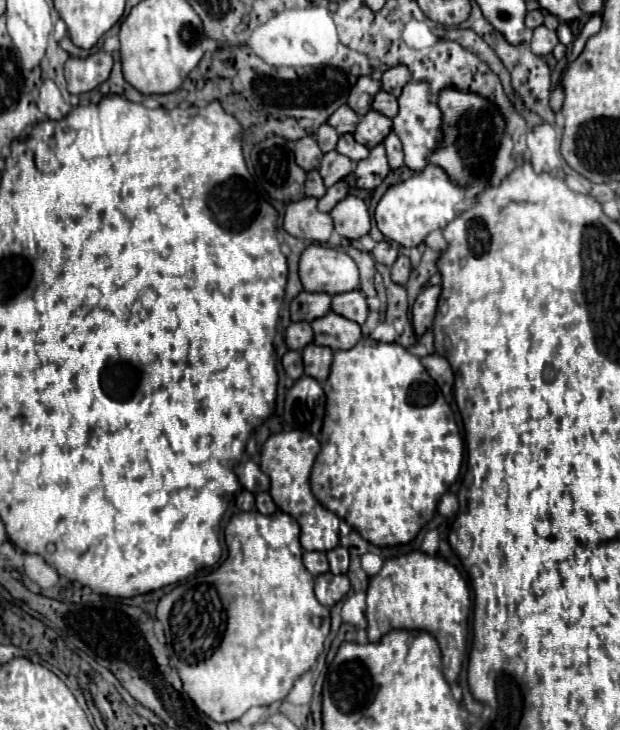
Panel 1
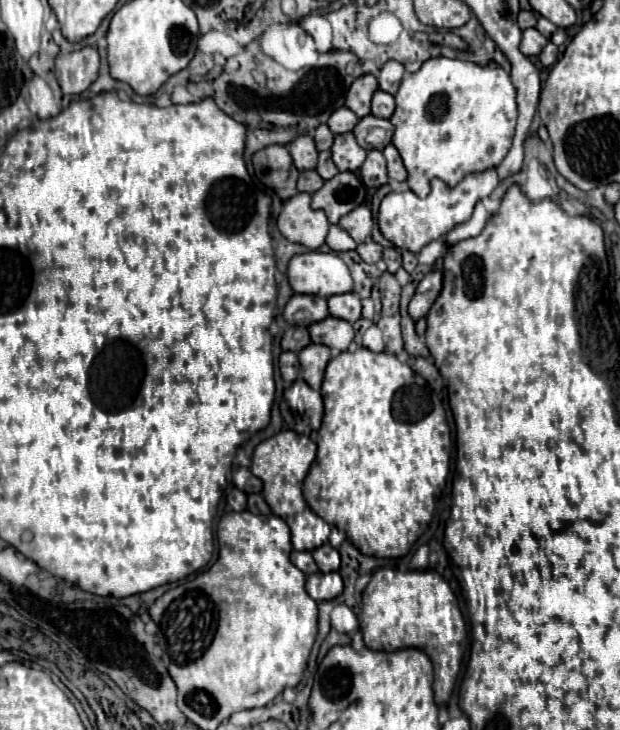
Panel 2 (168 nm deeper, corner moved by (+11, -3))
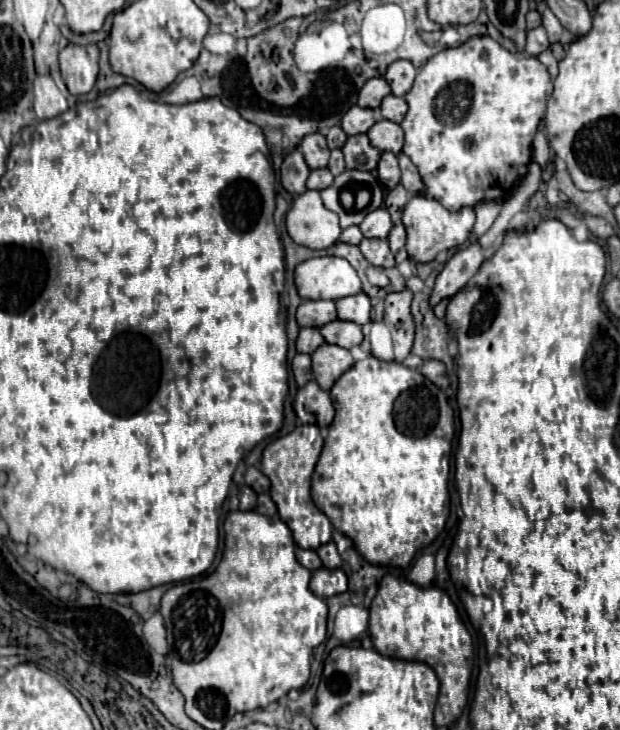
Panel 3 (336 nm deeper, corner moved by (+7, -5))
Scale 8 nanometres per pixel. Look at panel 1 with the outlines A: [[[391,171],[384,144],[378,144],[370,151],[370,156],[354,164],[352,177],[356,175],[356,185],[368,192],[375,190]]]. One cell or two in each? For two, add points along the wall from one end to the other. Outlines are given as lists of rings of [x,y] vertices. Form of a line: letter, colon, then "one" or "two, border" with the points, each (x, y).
A: one

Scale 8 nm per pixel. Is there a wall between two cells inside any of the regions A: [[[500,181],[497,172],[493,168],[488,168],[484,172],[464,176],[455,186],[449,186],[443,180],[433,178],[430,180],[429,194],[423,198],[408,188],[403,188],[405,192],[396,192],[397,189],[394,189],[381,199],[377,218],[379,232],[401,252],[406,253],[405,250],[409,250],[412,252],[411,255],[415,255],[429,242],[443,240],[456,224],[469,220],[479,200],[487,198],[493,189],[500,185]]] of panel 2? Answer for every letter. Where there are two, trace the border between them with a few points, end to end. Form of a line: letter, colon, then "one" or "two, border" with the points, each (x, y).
A: one

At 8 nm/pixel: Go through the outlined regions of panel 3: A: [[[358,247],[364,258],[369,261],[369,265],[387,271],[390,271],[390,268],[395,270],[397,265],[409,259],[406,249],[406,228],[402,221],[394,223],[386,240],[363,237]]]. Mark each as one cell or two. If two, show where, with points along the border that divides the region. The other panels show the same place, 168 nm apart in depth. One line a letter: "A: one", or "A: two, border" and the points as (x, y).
A: two, border (387, 239), (392, 252), (396, 265)

